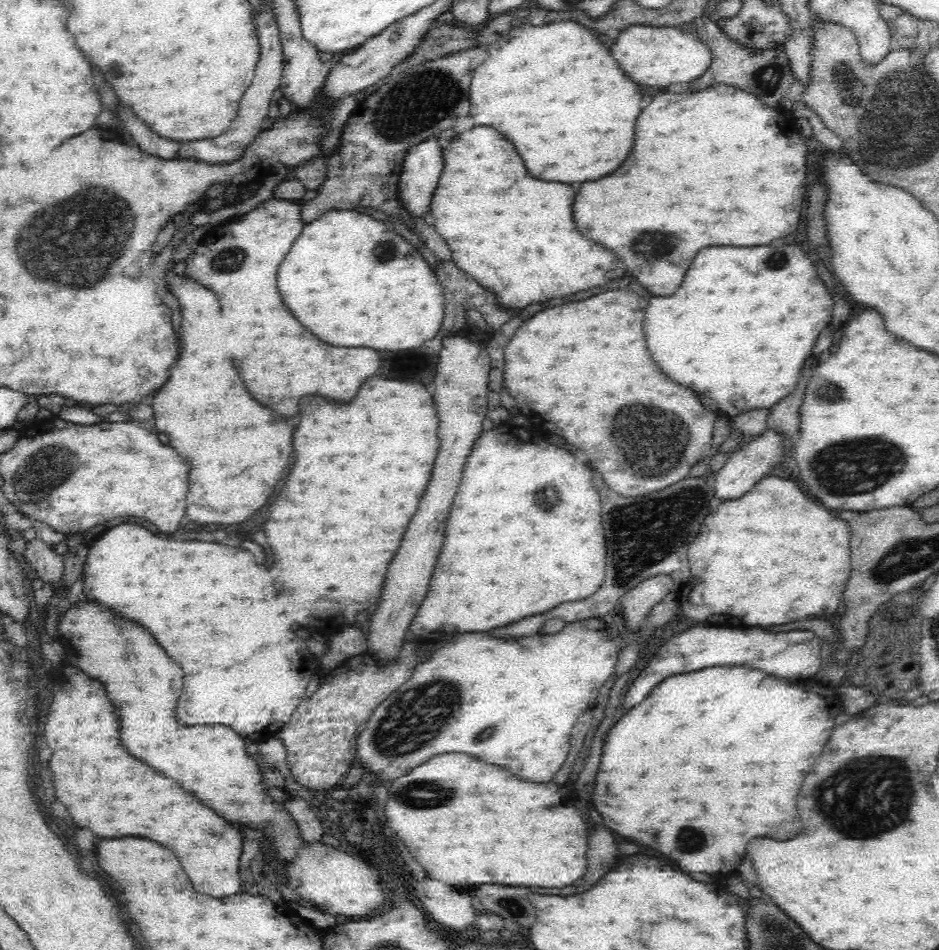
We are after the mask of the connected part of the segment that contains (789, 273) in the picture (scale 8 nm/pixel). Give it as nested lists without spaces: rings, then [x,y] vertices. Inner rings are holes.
[[[776,244],[776,246],[752,246],[752,248],[734,248],[734,246],[710,246],[698,252],[698,256],[694,258],[682,286],[678,288],[676,294],[664,298],[664,296],[654,296],[648,302],[646,308],[646,316],[644,316],[644,332],[646,332],[646,342],[648,342],[648,350],[654,358],[654,362],[662,368],[662,372],[674,380],[680,382],[682,386],[694,390],[696,394],[704,394],[708,398],[712,398],[718,408],[735,417],[749,410],[760,408],[772,408],[782,400],[784,396],[788,396],[798,378],[800,378],[800,370],[804,366],[804,362],[810,358],[810,352],[814,348],[814,342],[818,338],[818,334],[828,326],[830,318],[832,318],[832,308],[834,308],[834,300],[832,296],[826,292],[822,280],[816,276],[816,270],[812,266],[812,262],[806,258],[806,254],[790,244]]]

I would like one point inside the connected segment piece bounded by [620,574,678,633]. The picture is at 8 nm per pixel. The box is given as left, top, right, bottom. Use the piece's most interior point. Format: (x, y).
(637, 602)

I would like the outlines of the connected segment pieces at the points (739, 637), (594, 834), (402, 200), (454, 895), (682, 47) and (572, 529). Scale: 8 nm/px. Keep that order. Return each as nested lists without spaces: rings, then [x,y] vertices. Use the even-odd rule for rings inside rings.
[[[686,628],[664,643],[641,670],[627,691],[622,708],[628,712],[638,706],[662,681],[679,674],[696,672],[710,667],[750,667],[762,670],[779,680],[795,682],[814,676],[820,670],[820,646],[816,633],[806,629],[792,632],[766,632],[760,628],[728,630],[728,628]]]
[[[590,824],[590,834],[588,834],[588,872],[574,882],[572,886],[566,886],[562,890],[556,890],[554,896],[570,896],[570,894],[580,894],[586,892],[606,870],[612,870],[616,858],[618,858],[618,848],[614,844],[614,836],[608,828]]]
[[[437,136],[413,146],[403,159],[397,184],[398,202],[413,220],[424,220],[424,214],[430,210],[440,172],[442,152]]]
[[[436,880],[428,882],[414,882],[414,894],[418,894],[418,900],[422,902],[424,910],[428,910],[436,922],[464,930],[466,926],[478,926],[480,930],[495,930],[499,932],[504,929],[504,922],[498,920],[498,915],[477,913],[472,906],[471,894],[462,890],[454,890],[452,886],[446,886]]]
[[[630,26],[618,36],[610,50],[622,72],[628,74],[628,78],[632,78],[636,84],[660,86],[664,90],[672,84],[696,81],[708,70],[713,59],[713,53],[703,42],[695,39],[692,34],[670,26]]]
[[[516,426],[492,427],[474,441],[462,472],[460,488],[446,522],[444,548],[430,582],[430,592],[438,594],[428,594],[412,619],[409,628],[414,636],[420,636],[420,612],[422,620],[432,624],[426,628],[432,630],[454,630],[454,626],[438,626],[438,618],[448,612],[450,620],[458,624],[458,632],[486,632],[494,626],[508,626],[534,616],[536,612],[548,612],[560,602],[583,601],[602,586],[606,542],[600,520],[601,500],[598,492],[590,488],[590,472],[586,466],[576,466],[572,454],[536,438],[528,430]]]

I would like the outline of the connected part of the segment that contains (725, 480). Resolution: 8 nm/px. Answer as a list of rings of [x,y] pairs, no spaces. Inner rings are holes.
[[[766,429],[759,437],[749,443],[745,443],[742,448],[733,452],[725,465],[714,473],[714,501],[715,503],[734,500],[746,494],[756,482],[768,476],[772,468],[780,463],[780,454],[782,454],[782,437],[770,429]]]

